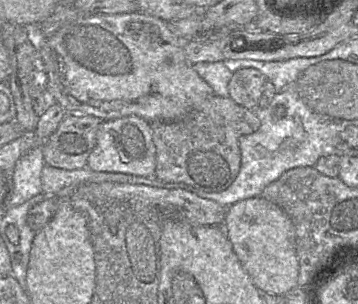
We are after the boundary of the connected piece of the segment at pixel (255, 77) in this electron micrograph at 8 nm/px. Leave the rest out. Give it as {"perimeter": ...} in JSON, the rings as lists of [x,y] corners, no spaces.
{"perimeter":[[[255,68],[238,69],[233,73],[228,83],[229,97],[242,107],[255,109],[259,107],[266,79]]]}

